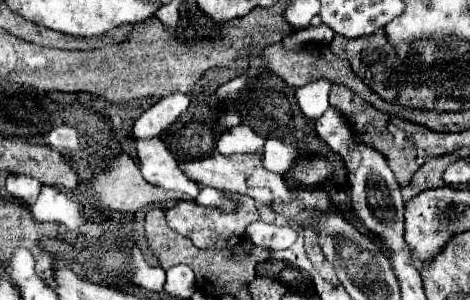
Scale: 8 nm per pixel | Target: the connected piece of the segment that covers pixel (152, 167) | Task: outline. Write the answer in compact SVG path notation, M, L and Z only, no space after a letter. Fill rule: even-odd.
M159 138L137 142L137 154L141 160L141 172L153 186L183 192L189 198L195 198L199 194L199 186L181 174L177 162L173 162L173 156L167 148L163 148L163 142Z

